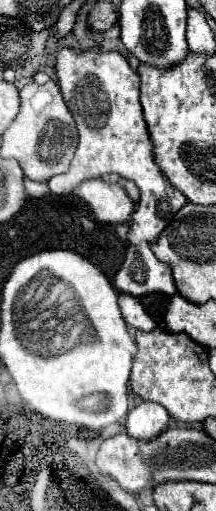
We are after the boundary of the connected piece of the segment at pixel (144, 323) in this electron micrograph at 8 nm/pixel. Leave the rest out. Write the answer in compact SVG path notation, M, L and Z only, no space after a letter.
M119 294L119 308L121 308L123 320L129 326L133 326L137 330L145 330L145 332L155 328L155 320L147 314L147 310L143 308L143 304L137 298L133 298L129 294Z

